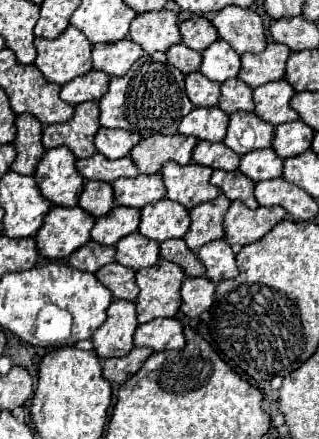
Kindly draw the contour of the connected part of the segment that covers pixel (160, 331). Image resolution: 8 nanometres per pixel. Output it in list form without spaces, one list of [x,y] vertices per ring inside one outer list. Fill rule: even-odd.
[[[157,318],[153,322],[145,322],[137,326],[135,346],[147,346],[155,352],[161,350],[183,350],[185,334],[183,322],[177,318]]]

